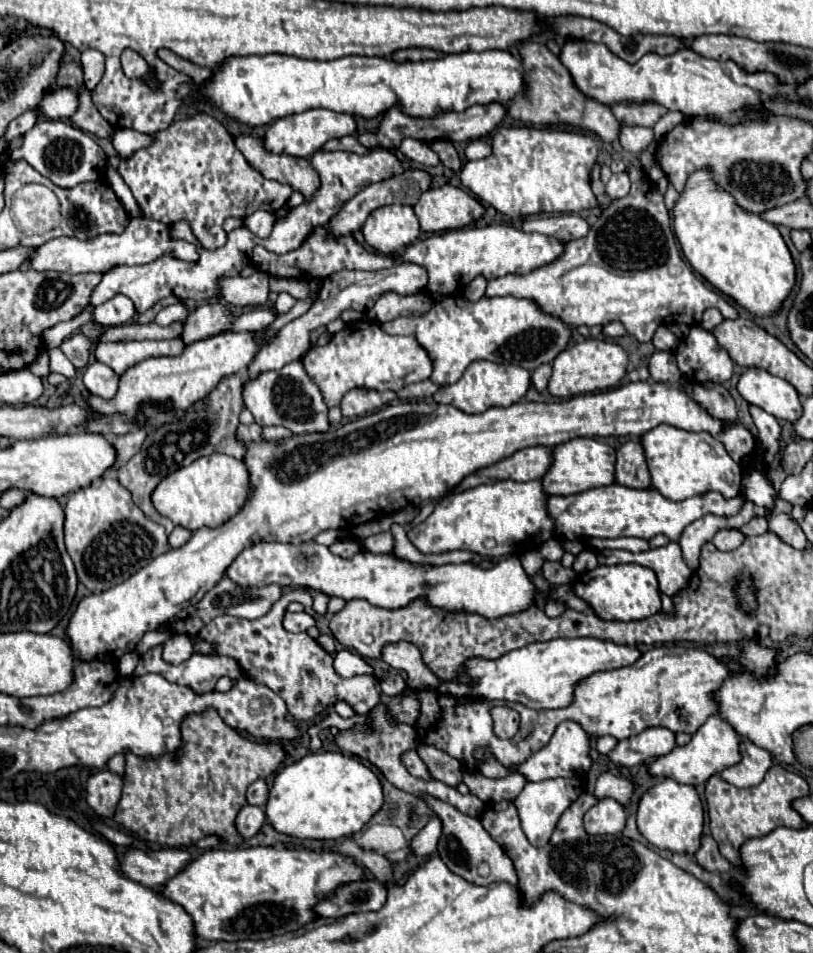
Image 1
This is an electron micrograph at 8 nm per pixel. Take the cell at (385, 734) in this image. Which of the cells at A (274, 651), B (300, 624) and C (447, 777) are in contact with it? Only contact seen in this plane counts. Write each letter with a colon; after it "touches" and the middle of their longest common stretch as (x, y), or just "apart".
A: touches (374, 707)
B: apart
C: touches (444, 782)

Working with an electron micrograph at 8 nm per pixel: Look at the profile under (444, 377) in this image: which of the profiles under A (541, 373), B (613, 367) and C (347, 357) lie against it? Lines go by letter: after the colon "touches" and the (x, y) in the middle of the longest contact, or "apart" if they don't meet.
A: touches (540, 365)
B: touches (562, 352)
C: touches (416, 340)

